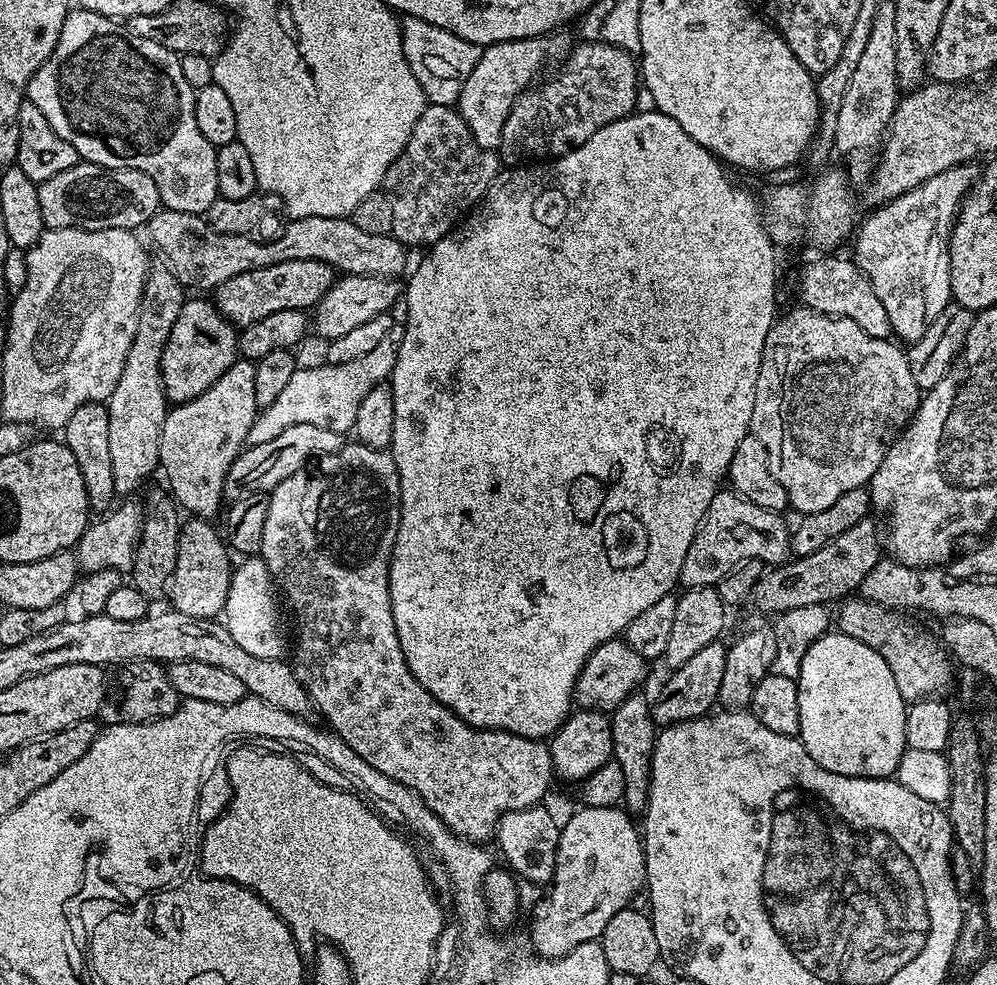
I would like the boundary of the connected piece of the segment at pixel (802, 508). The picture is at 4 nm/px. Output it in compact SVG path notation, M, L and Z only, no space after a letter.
M796 306L793 312L788 312L783 316L784 313L773 323L770 334L766 334L764 353L758 370L758 386L754 394L754 414L750 432L766 446L768 469L770 474L774 474L774 478L778 478L778 482L782 482L782 490L786 490L786 498L791 511L796 511L796 514L807 514L826 510L826 506L838 502L838 498L842 498L846 490L865 487L871 481L878 466L882 466L882 458L886 458L890 446L896 441L896 437L907 428L908 421L912 419L912 415L920 405L922 389L916 385L914 378L910 375L910 362L905 349L899 343L892 344L891 339L870 338L870 334L866 334L866 330L858 326L858 322L850 322L841 316L827 316L803 306Z

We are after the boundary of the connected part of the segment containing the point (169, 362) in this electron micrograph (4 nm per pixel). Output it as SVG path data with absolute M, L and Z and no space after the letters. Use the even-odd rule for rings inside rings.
M185 299L182 310L174 322L174 330L170 330L170 342L166 342L166 350L162 354L160 369L165 396L173 405L185 404L188 400L198 398L198 394L210 390L210 386L214 386L214 382L218 382L218 378L222 378L222 374L230 370L230 366L238 359L239 351L240 342L237 329L216 311L216 305L211 299Z

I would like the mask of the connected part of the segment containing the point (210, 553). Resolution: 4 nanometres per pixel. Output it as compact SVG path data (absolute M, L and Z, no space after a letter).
M204 518L183 521L178 558L166 589L171 611L190 614L190 618L217 619L226 606L226 594L230 594L234 560L225 537L221 533L219 536L212 524Z

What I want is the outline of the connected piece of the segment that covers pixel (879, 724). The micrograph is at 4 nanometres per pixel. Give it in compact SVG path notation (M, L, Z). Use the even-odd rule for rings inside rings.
M829 630L823 636L819 636L806 650L806 654L800 663L800 675L796 677L795 682L798 686L798 714L800 715L800 735L798 738L806 746L810 758L814 758L814 762L818 762L818 766L843 776L888 778L895 773L906 747L906 714L908 710L902 694L898 694L898 682L894 682L894 674L890 674L890 666L886 666L882 654L870 650L870 646L858 642L858 638L850 638L845 632Z

